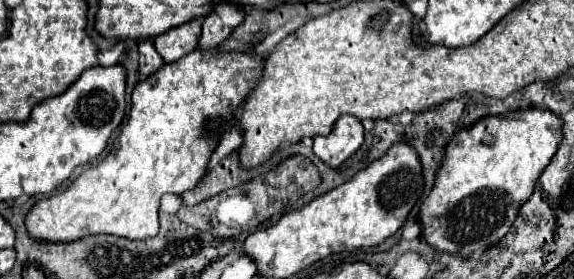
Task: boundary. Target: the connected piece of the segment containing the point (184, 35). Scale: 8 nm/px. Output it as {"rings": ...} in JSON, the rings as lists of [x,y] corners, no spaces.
{"rings":[[[193,19],[189,23],[173,27],[153,39],[157,53],[163,57],[165,63],[173,63],[199,47],[201,23],[203,23],[203,19]]]}

